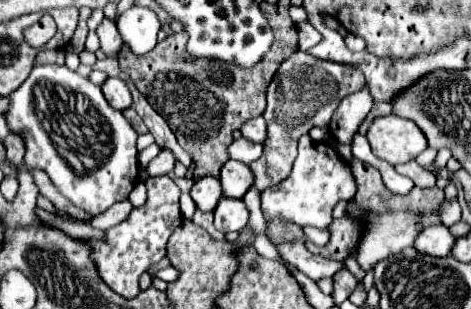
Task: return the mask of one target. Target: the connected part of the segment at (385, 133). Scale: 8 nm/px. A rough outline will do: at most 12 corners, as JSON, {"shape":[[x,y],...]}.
{"shape":[[376,117],[366,137],[372,153],[392,165],[428,147],[414,121]]}

